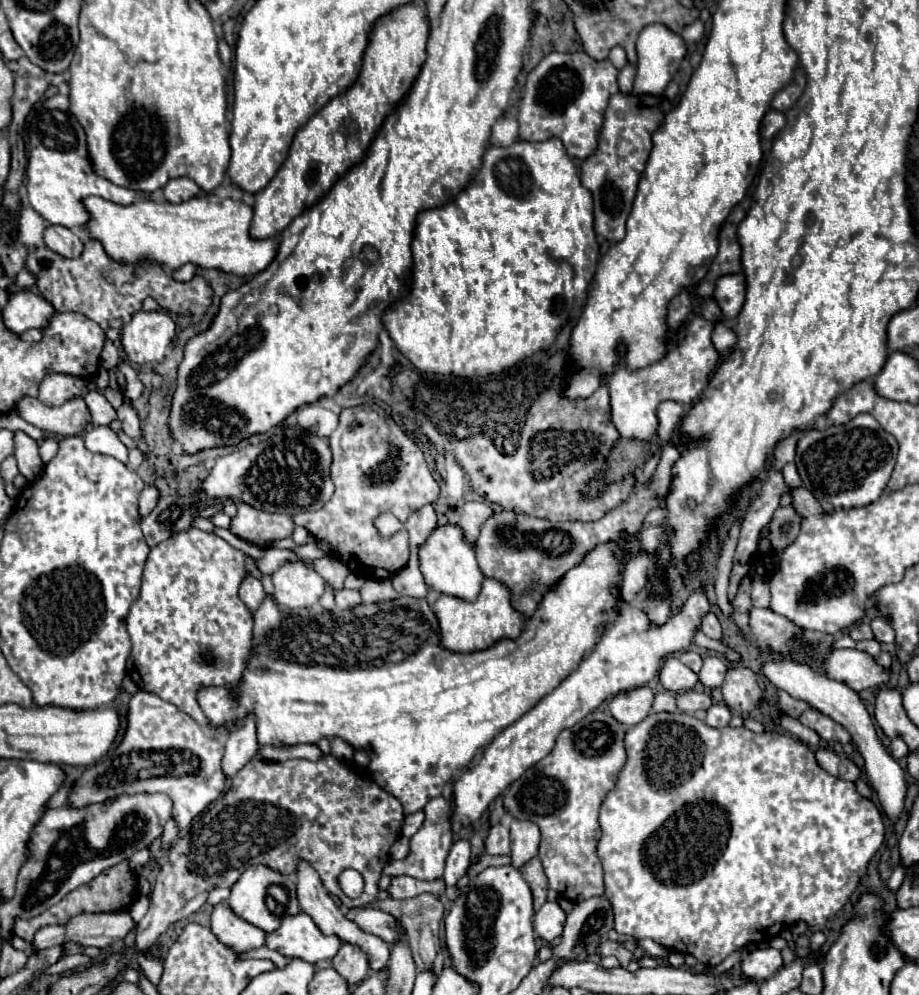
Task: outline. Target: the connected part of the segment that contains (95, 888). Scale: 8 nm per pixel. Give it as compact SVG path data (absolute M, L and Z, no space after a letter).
M121 862L105 872L101 872L99 876L95 876L89 884L83 884L79 886L77 890L73 890L71 894L67 894L59 904L51 906L49 910L45 910L43 914L39 914L37 918L29 918L29 920L15 920L15 928L13 928L13 934L23 938L25 942L33 942L33 934L41 928L41 926L49 926L49 924L63 924L67 922L69 918L81 914L81 912L117 912L117 910L123 910L127 908L135 898L135 876L131 874L127 862Z

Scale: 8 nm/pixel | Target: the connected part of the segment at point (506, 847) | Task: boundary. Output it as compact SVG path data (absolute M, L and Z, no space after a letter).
M501 824L491 826L487 838L485 838L485 850L489 856L501 856L501 854L511 854L511 844L509 844L509 830Z

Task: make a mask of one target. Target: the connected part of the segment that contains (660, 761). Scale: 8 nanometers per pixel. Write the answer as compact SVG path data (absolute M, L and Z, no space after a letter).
M661 712L661 714L649 714L643 722L633 726L625 736L625 748L627 748L627 764L619 772L619 780L615 788L607 794L605 802L601 804L599 824L603 836L597 844L597 852L605 870L605 896L613 904L615 930L619 934L633 936L635 940L651 938L671 952L695 956L705 966L717 966L731 952L747 944L765 942L773 936L773 930L777 936L783 928L793 926L799 920L807 922L809 926L823 926L845 906L849 896L857 888L861 876L865 874L867 862L883 842L883 820L875 804L871 800L865 802L865 798L857 792L853 782L835 778L829 772L825 772L817 764L813 750L807 748L807 744L787 734L773 734L773 732L753 734L751 730L731 728L731 726L711 728L705 722L697 720L695 716L683 712Z

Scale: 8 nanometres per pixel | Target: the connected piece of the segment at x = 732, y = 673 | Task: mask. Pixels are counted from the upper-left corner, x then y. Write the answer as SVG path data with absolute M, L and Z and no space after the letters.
M733 666L727 670L721 692L725 704L737 712L753 710L763 698L763 690L757 684L757 676L745 666Z

